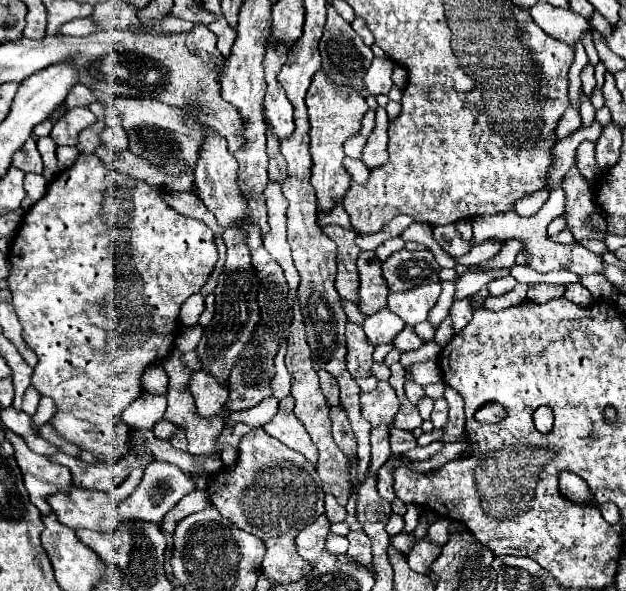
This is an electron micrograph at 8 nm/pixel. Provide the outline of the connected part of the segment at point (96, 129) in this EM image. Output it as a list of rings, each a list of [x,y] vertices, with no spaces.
[[[94,102],[90,106],[92,114],[96,116],[96,122],[90,124],[86,130],[82,130],[78,142],[80,142],[80,152],[94,152],[98,146],[102,146],[102,130],[106,128],[106,114],[104,114],[104,104],[102,102]]]

